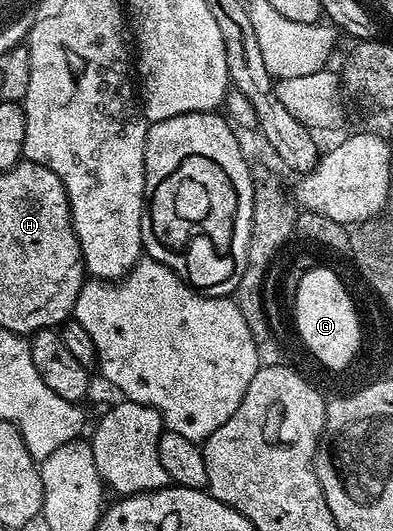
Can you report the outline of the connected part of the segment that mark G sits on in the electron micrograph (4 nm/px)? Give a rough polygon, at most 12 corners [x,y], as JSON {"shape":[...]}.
{"shape":[[325,266],[297,284],[295,334],[322,367],[350,362],[349,288]]}

